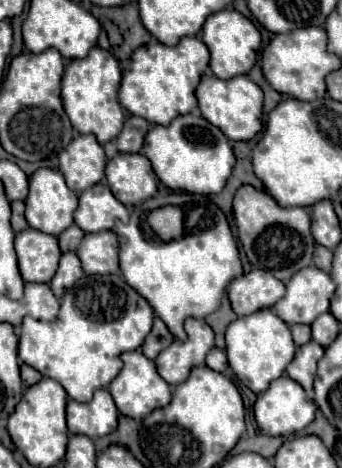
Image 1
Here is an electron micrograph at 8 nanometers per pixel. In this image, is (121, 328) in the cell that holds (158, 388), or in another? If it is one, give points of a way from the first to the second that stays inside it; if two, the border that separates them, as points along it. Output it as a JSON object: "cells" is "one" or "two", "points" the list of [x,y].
{"cells":"two","points":[[108,389],[113,378],[119,374],[123,367],[121,356],[128,351],[141,349]]}

